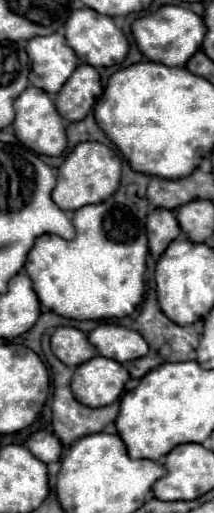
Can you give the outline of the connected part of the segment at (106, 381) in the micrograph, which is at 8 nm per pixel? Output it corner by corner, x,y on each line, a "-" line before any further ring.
96,355
74,371
72,393
88,407
104,407
122,395
128,379
122,363

